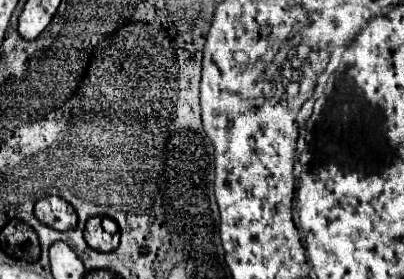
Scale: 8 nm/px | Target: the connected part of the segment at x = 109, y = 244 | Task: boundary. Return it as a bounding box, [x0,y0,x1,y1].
[84,216,120,252]

